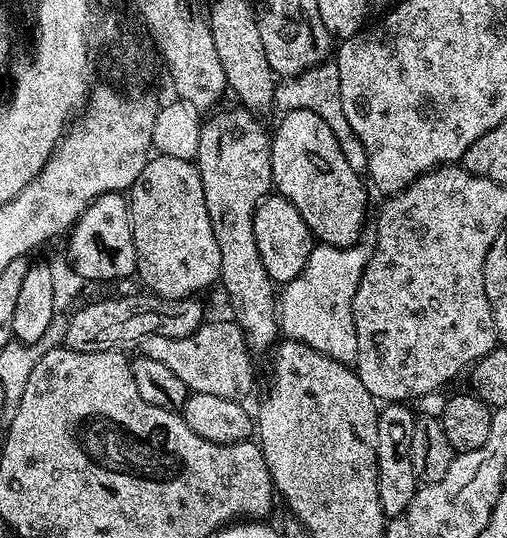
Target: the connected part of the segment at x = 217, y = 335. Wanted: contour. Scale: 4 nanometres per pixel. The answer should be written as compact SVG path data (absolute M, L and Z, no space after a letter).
M205 320L190 335L180 339L166 339L166 335L146 335L138 343L138 353L141 357L149 357L170 367L188 390L206 395L219 395L222 399L243 402L244 397L252 393L252 384L256 377L247 369L253 356L247 347L242 330L235 320L212 321Z

